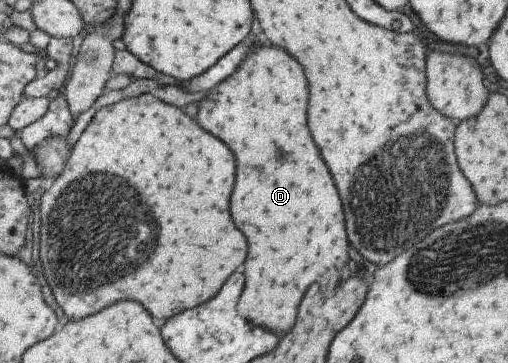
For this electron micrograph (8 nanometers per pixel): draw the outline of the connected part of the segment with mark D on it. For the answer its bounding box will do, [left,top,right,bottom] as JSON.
[198,45,348,333]

